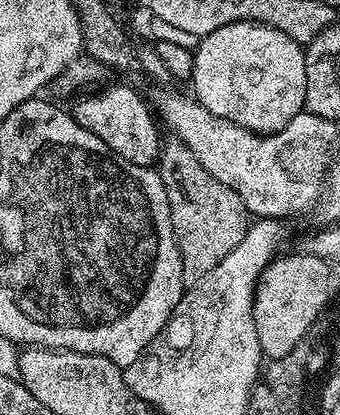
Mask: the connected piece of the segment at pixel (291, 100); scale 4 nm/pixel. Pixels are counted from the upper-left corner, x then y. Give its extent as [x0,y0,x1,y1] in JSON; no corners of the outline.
[189,23,307,135]

